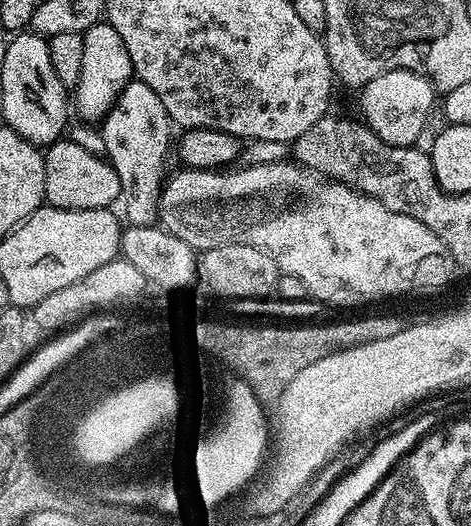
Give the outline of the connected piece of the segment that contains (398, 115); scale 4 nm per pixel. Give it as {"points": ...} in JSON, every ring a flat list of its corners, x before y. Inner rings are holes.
{"points":[[391,70,371,78,361,89,361,112,364,123,383,142,400,148,414,147,419,130,431,119,435,89,432,80,422,72]]}

